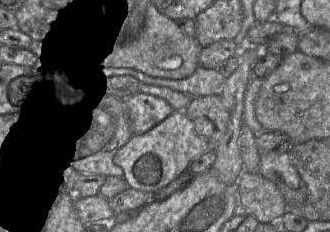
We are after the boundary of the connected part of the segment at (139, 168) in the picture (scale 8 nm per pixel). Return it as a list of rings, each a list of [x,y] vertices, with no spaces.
[[[174,110],[168,117],[143,134],[133,135],[113,156],[123,171],[128,187],[155,193],[188,170],[189,164],[212,146],[197,135],[184,111]]]

